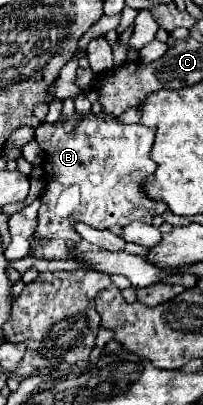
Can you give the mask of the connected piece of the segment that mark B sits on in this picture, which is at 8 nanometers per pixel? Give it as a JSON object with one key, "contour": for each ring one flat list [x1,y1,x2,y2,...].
{"contour":[[104,112,84,118,74,114,54,124,40,124,36,128,36,142,48,156,44,160,46,190,40,196,34,238,46,238,48,244,32,248,32,254,46,260,68,260,72,254,66,248,66,240,80,240,72,228,76,222,108,228,114,224,126,226,134,220,150,224,156,214,164,214,166,204,150,200,140,188,144,176,156,170,156,164,150,160,154,136,154,128,142,124,128,126]]}

